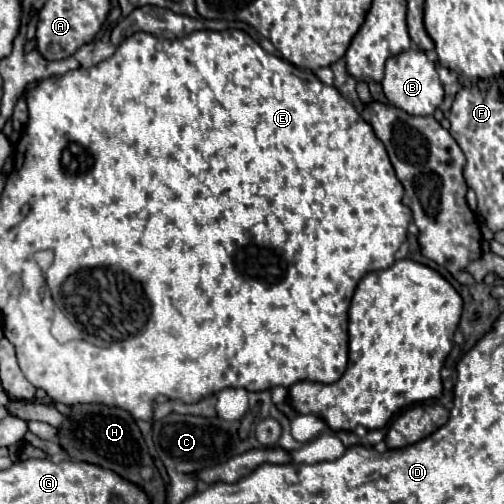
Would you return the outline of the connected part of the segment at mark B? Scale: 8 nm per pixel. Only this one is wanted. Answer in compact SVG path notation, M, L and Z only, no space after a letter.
M408 49L402 51L386 61L386 73L382 79L382 89L386 99L400 107L402 111L410 115L432 115L434 109L442 103L444 99L444 87L438 79L436 65L428 61L426 53L422 49Z

